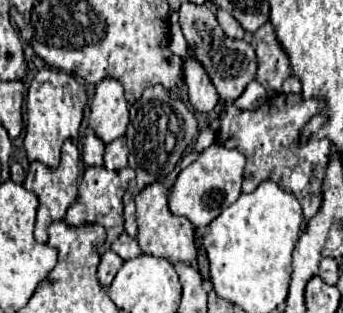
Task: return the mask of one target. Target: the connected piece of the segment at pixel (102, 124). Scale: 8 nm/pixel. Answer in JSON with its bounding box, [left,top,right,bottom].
[90,78,128,142]

